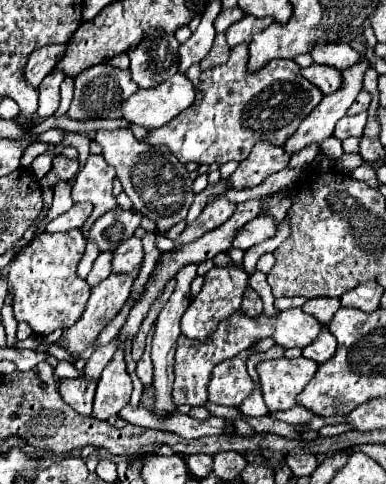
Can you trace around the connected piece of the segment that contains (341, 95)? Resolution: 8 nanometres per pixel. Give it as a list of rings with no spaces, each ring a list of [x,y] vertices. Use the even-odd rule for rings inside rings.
[[[363,57],[353,71],[343,71],[345,87],[337,91],[337,95],[327,95],[321,105],[313,109],[313,113],[301,123],[301,127],[285,141],[283,149],[289,155],[299,153],[311,143],[323,143],[327,137],[333,135],[335,123],[347,113],[351,103],[355,101],[357,93],[363,89],[363,73],[367,69],[369,61]]]

